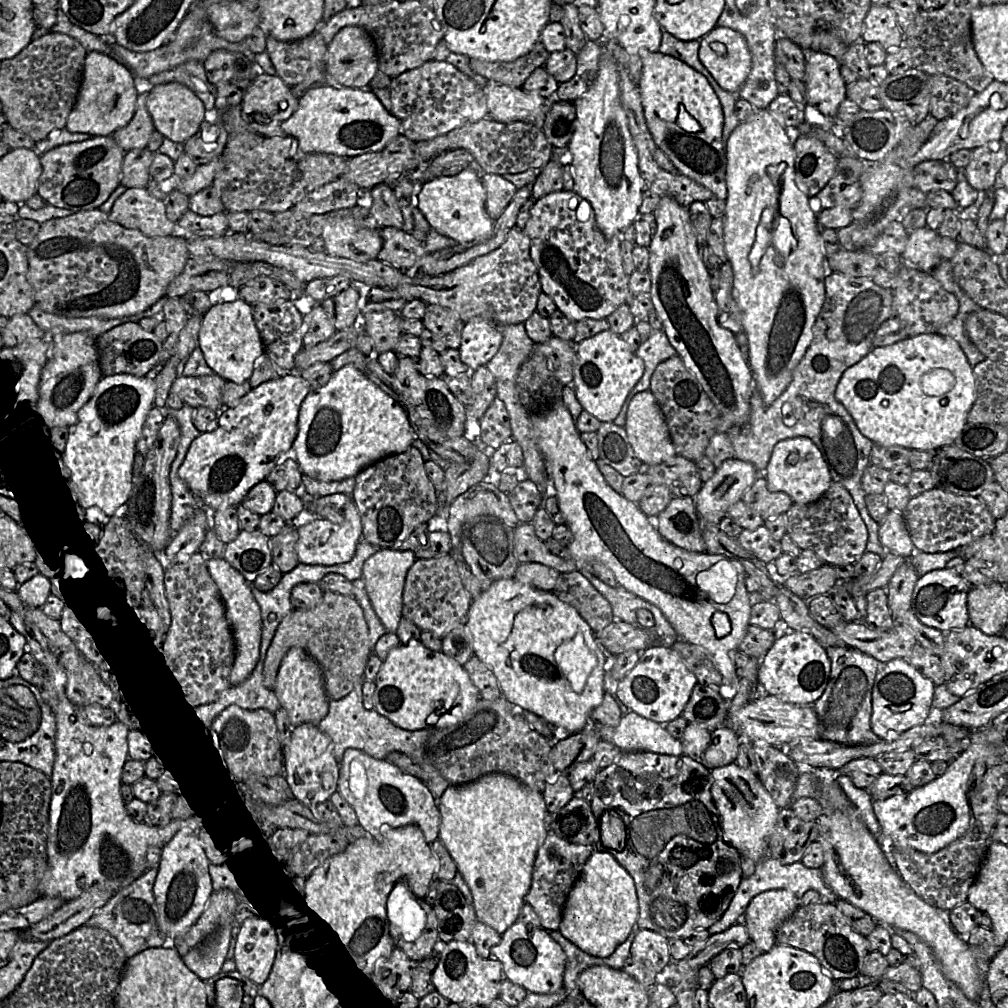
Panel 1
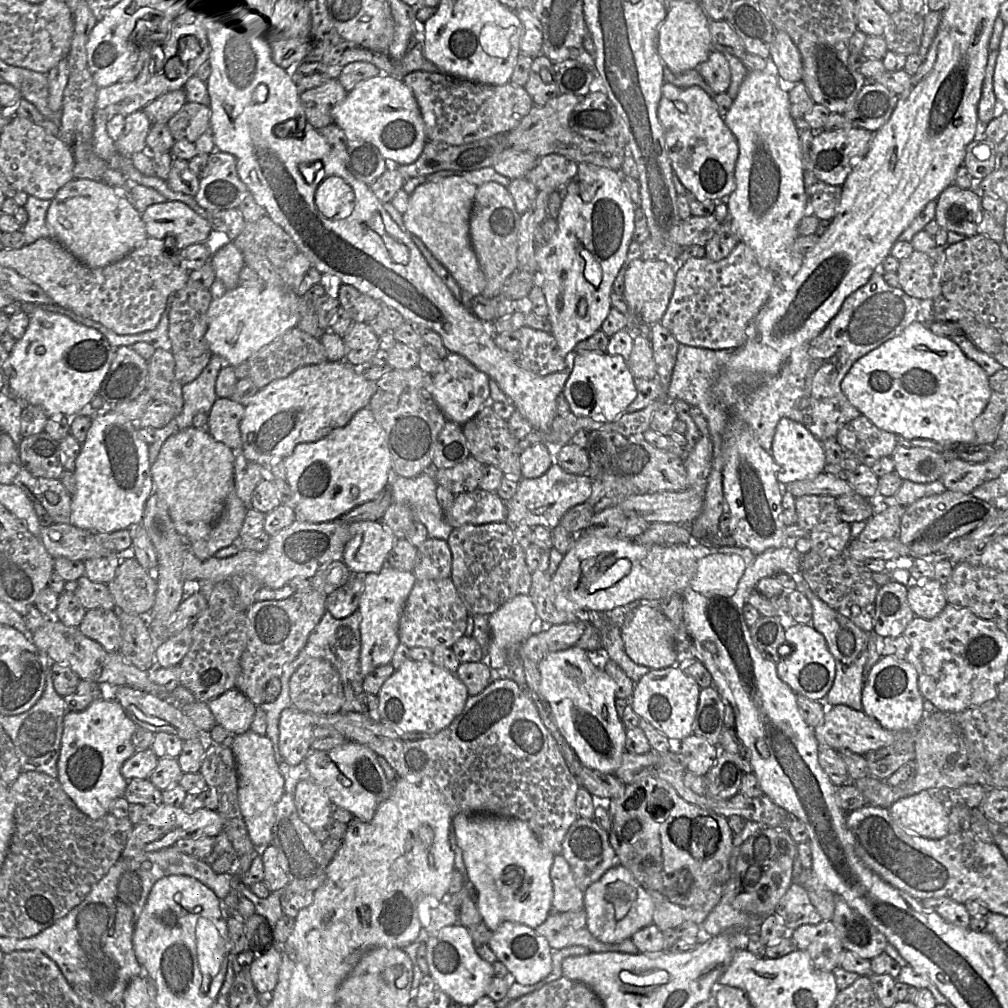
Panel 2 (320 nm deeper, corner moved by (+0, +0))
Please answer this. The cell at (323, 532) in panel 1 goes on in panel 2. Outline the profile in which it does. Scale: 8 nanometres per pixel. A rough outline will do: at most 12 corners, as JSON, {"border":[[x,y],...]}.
{"border":[[381,521],[350,524],[343,561],[352,574],[378,573],[396,536]]}

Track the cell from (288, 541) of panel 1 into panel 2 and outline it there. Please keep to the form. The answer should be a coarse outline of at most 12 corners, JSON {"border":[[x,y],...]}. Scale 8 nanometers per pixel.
{"border":[[433,469],[398,476],[393,502],[422,522],[429,538],[448,540]]}

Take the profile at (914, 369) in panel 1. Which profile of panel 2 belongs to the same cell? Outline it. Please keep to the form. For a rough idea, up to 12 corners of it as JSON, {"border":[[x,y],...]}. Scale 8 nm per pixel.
{"border":[[913,322],[841,389],[905,439],[972,444],[986,372]]}

